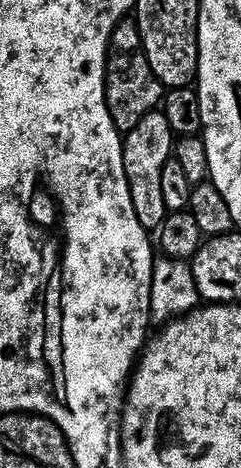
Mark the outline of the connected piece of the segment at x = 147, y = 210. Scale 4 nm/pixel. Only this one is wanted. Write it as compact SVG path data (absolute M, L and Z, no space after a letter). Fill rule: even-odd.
M162 109L150 110L133 128L123 134L123 163L125 176L129 184L129 196L133 200L133 212L137 212L137 220L148 232L158 231L164 216L169 211L165 208L165 200L161 197L161 168L173 154L173 135L169 128L169 120L165 120Z

